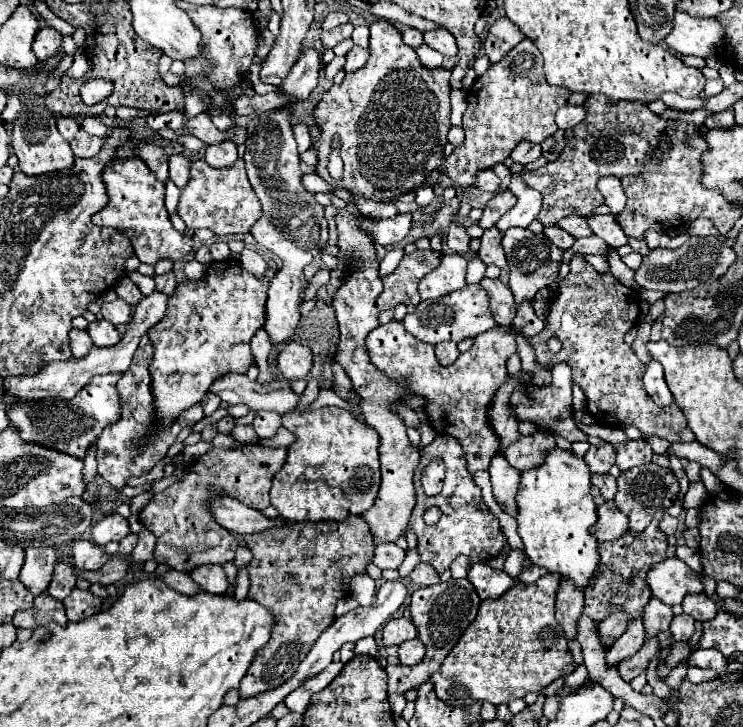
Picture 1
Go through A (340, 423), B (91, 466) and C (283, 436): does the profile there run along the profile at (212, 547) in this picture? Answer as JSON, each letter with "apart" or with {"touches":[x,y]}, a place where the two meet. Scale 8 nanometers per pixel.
{"A":{"touches":[274,475]},"B":"apart","C":{"touches":[272,447]}}

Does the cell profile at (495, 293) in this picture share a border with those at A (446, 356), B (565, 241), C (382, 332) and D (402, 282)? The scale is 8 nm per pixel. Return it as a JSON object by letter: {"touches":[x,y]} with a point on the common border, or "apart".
{"A":"apart","B":"apart","C":{"touches":[503,325]},"D":"apart"}

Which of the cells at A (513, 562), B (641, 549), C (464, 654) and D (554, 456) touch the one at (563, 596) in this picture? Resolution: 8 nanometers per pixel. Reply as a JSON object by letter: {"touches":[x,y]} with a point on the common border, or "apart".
{"A":"apart","B":{"touches":[583,601]},"C":{"touches":[554,613]},"D":{"touches":[575,583]}}

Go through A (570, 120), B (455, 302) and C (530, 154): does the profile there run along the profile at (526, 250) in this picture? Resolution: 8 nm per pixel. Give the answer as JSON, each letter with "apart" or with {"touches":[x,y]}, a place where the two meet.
{"A":"apart","B":"apart","C":"apart"}

